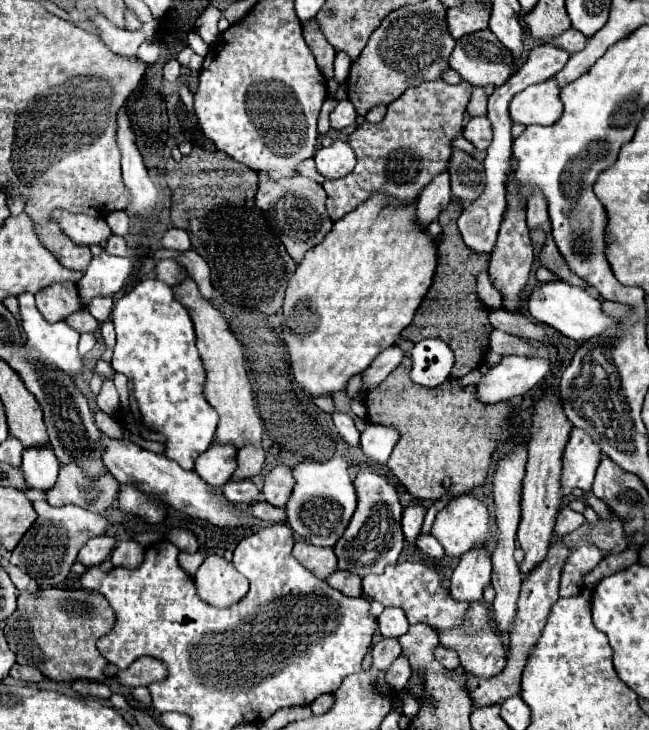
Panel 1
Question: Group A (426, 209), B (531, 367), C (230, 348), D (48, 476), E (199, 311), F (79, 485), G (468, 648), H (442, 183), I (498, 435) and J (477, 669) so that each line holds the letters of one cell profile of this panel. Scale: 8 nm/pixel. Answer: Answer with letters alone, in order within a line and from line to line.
A H
B
C E
D
F
G J
I

